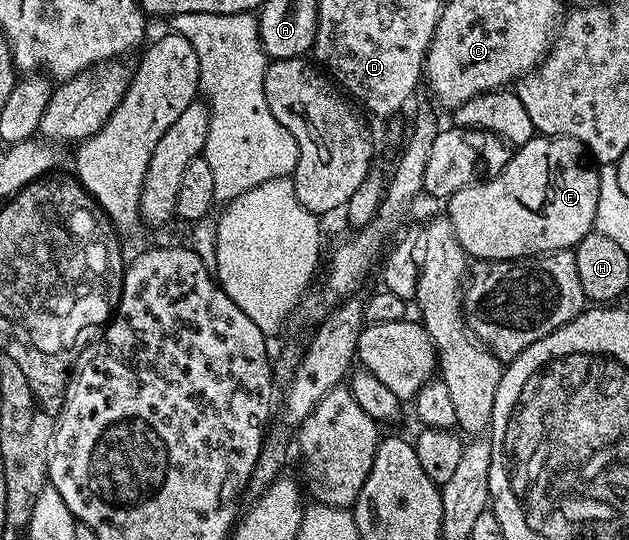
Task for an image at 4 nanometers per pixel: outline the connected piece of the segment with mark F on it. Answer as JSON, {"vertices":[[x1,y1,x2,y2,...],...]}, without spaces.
{"vertices":[[534,136,530,142,516,147,509,162,496,178,459,188,447,200,447,217,453,235,473,260,511,262,515,258,535,258,555,250,573,250,593,230,595,204,599,204,599,173,581,143,574,138]]}

